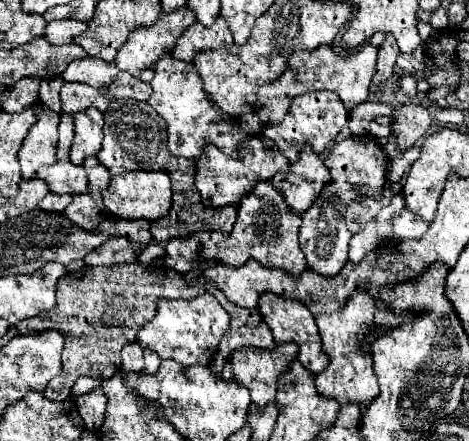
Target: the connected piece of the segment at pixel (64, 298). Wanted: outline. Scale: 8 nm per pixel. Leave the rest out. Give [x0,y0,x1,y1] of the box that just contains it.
[45,262,261,400]

